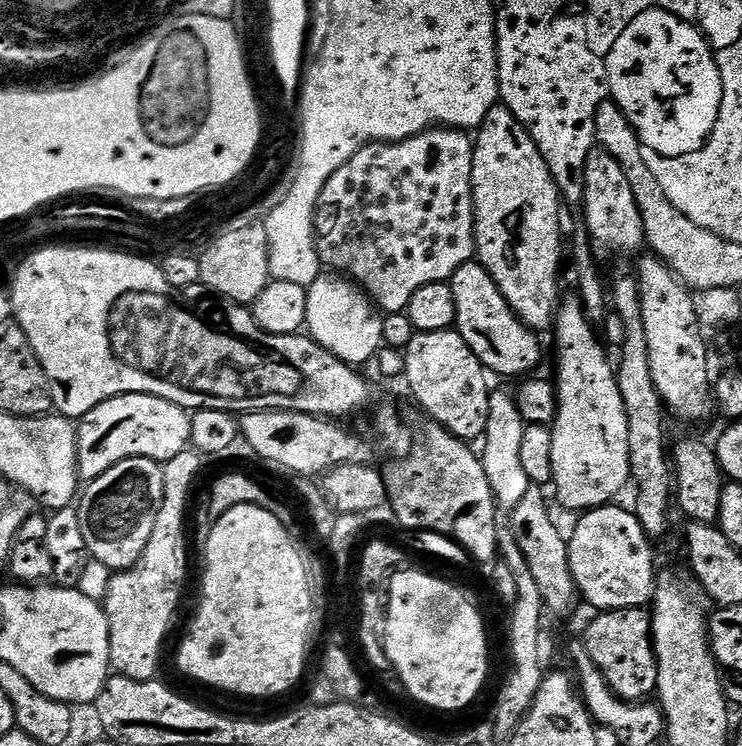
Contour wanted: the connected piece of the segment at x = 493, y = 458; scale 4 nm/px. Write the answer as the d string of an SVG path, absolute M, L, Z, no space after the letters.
M493 391L490 398L490 414L486 418L486 430L482 437L484 452L480 456L482 466L486 470L486 482L490 482L490 490L496 499L497 509L501 513L511 514L526 498L530 481L526 478L526 470L522 470L522 434L526 425L515 395L508 392Z

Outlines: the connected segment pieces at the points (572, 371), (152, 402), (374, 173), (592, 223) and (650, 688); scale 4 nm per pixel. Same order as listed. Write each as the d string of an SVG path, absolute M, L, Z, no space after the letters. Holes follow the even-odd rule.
M565 299L561 303L554 321L556 332L556 397L558 410L556 422L551 425L554 451L550 454L552 462L552 484L556 488L556 496L576 514L583 514L594 508L611 505L612 500L630 484L630 442L626 434L626 406L622 402L622 394L618 390L616 368L608 361L604 353L605 345L598 335L597 329L584 313L584 306L579 299Z
M123 392L79 417L76 445L80 479L87 482L98 478L106 474L110 466L126 462L126 458L150 458L157 462L173 460L185 452L191 439L192 417L185 409L150 394Z
M437 126L405 140L377 142L360 148L358 154L354 154L354 158L350 158L350 162L346 162L346 166L342 166L335 172L330 178L330 182L326 182L316 203L314 235L316 253L320 256L321 265L333 273L347 274L351 277L371 297L373 305L384 314L403 313L410 306L410 298L414 298L414 294L418 294L418 290L422 290L422 286L451 281L453 274L462 265L473 263L476 256L476 207L472 201L473 143L473 137L467 131Z
M593 146L586 158L584 171L584 220L588 239L592 241L592 251L597 257L632 256L645 247L644 223L630 178L618 162L618 158L607 148ZM637 251L637 252L636 252ZM636 252L636 253L635 253Z
M647 607L623 608L593 615L582 639L590 658L602 670L606 682L620 699L644 702L655 693L658 662L652 649L652 618Z

